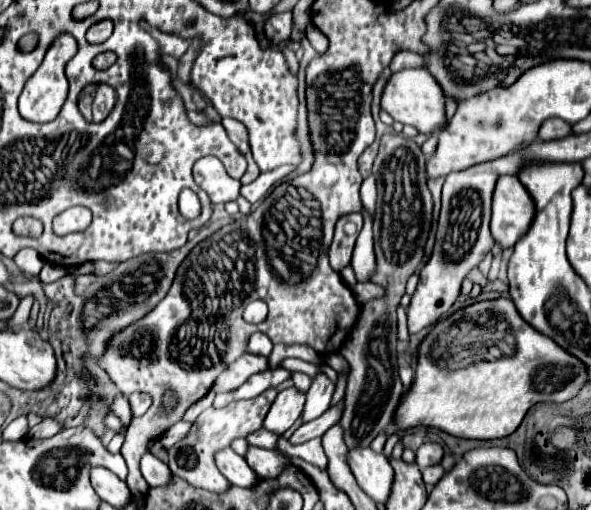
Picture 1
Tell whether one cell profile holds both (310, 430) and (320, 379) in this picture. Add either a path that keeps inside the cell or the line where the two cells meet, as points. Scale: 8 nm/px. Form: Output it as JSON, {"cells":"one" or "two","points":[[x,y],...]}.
{"cells":"two","points":[[304,423],[311,422],[312,420],[319,418],[320,416],[322,416],[322,414],[326,413],[326,410],[329,410],[329,407],[331,407]]}

